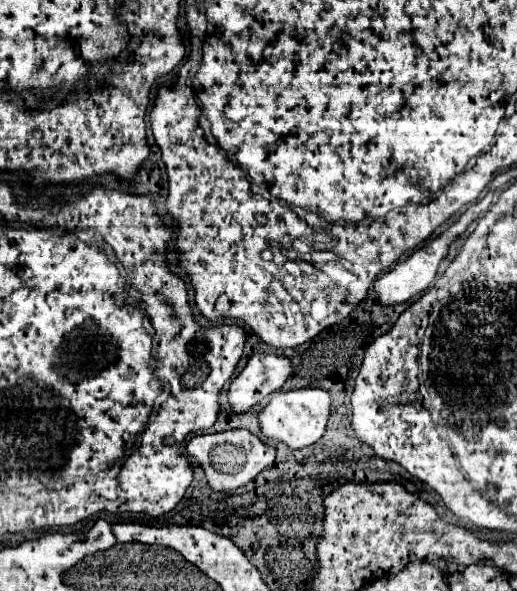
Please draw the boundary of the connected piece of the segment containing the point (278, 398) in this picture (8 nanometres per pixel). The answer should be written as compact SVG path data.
M302 387L302 389L294 389L294 391L276 391L270 397L264 411L260 413L260 417L258 417L260 427L262 427L262 435L268 441L282 441L290 449L308 447L324 435L326 423L328 423L328 417L330 417L330 405L332 405L330 391L320 389L320 387Z

